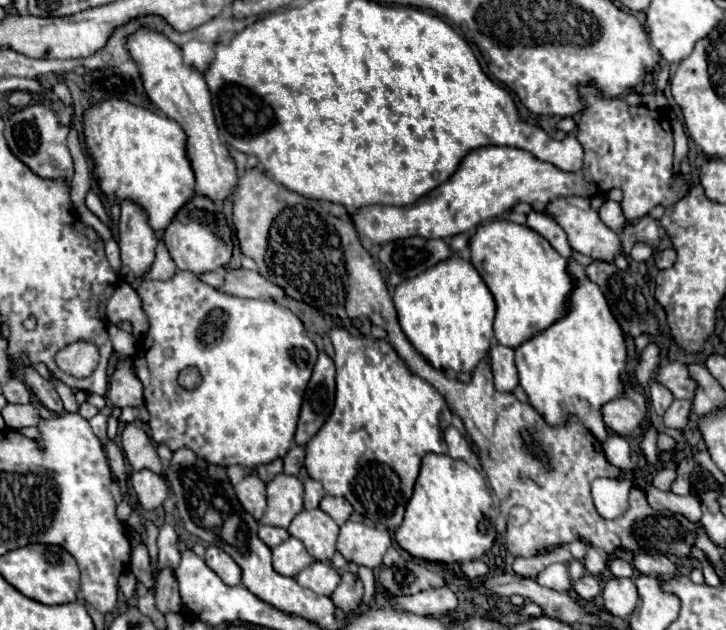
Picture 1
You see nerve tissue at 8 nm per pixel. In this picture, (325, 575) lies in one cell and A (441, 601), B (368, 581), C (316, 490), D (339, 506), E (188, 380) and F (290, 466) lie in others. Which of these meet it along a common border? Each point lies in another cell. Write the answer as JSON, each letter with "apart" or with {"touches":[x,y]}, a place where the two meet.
{"A":"apart","B":"apart","C":"apart","D":"apart","E":"apart","F":"apart"}

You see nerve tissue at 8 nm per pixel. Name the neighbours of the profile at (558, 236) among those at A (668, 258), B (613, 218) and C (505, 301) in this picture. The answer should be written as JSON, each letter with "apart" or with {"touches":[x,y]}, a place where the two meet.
{"A":"apart","B":"apart","C":{"touches":[547,241]}}

